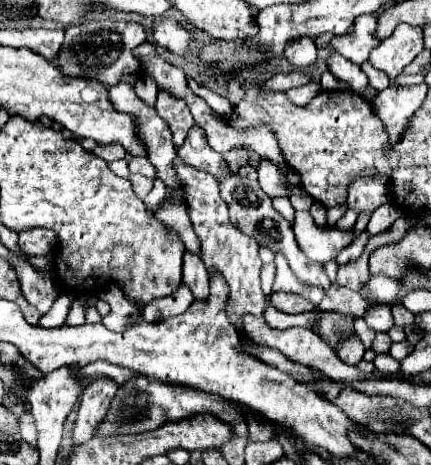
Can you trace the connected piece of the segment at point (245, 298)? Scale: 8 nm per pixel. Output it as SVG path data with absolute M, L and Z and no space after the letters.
M179 158L175 160L175 170L181 176L187 210L189 210L195 234L201 240L201 260L205 262L209 272L217 270L227 280L227 284L231 288L227 316L239 328L241 314L251 312L251 314L259 316L267 308L267 296L261 292L261 286L259 286L259 270L261 270L261 258L257 252L259 246L257 246L257 242L253 242L253 238L241 234L241 230L237 230L237 226L231 224L227 206L219 196L219 184L211 174L199 172L199 170L183 164Z

